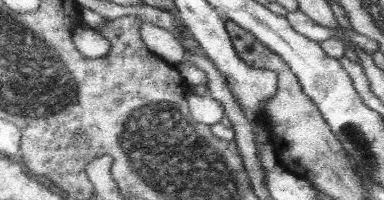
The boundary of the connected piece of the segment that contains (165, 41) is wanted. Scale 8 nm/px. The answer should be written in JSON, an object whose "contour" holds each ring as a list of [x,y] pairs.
{"contour":[[[145,19],[139,20],[141,21],[140,33],[142,39],[151,52],[172,65],[176,65],[185,59],[185,47],[182,47],[179,39],[172,32],[152,25]]]}

